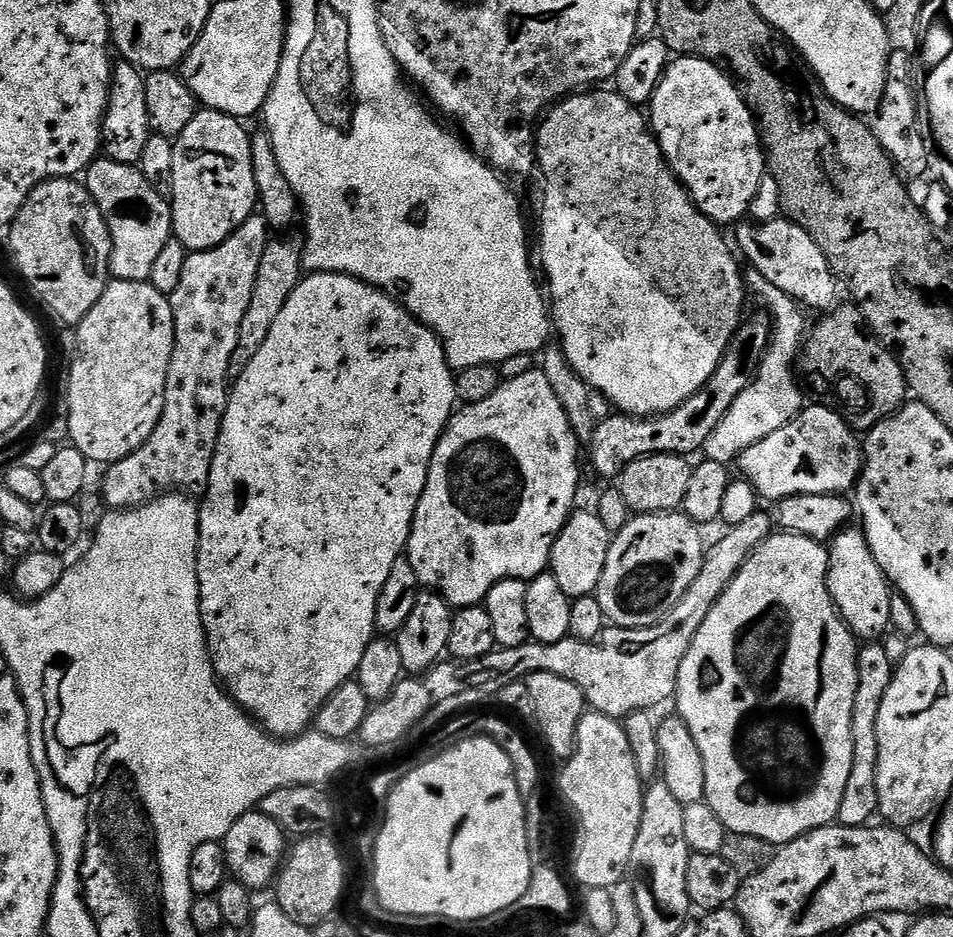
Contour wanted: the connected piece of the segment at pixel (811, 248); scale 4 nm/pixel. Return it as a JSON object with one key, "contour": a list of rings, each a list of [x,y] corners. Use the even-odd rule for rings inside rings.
{"contour":[[[777,218],[765,224],[744,222],[739,228],[741,248],[739,251],[742,256],[744,251],[743,259],[745,261],[748,259],[750,268],[762,274],[767,282],[773,283],[778,290],[784,291],[790,299],[808,310],[810,308],[828,310],[837,303],[837,277],[833,276],[832,268],[828,265],[822,250],[818,250],[814,238],[810,238],[806,230],[802,230],[802,226],[789,223],[784,218]]]}

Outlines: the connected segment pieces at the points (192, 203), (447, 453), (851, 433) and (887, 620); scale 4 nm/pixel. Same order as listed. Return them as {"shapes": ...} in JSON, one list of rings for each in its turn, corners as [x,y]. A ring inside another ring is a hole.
{"shapes":[[[[204,108],[197,111],[190,126],[186,126],[186,130],[175,137],[174,178],[170,197],[172,235],[175,240],[182,242],[189,253],[210,250],[226,242],[226,238],[230,238],[230,234],[234,234],[234,230],[238,230],[238,226],[242,226],[242,222],[246,222],[257,211],[254,162],[250,162],[252,136],[240,124],[243,123],[237,117],[215,112],[213,108]]],[[[539,370],[520,372],[517,376],[510,377],[509,380],[507,377],[500,383],[498,390],[494,390],[494,394],[490,394],[490,398],[477,404],[461,407],[448,421],[440,436],[440,441],[436,444],[434,454],[430,458],[426,486],[422,490],[422,498],[418,502],[414,514],[406,558],[410,562],[410,566],[414,566],[417,581],[425,589],[438,592],[453,610],[459,610],[483,605],[490,590],[498,582],[503,580],[527,582],[534,579],[535,576],[549,571],[556,535],[564,528],[568,517],[577,507],[576,491],[580,488],[580,448],[582,448],[581,441],[577,440],[575,434],[572,433],[566,410],[562,410],[562,402],[558,402],[554,390],[550,390],[550,382],[546,382],[546,374]]],[[[819,402],[813,405],[813,408],[805,407],[788,425],[775,430],[774,434],[754,443],[739,455],[739,475],[754,486],[761,501],[779,502],[798,494],[848,494],[855,489],[856,481],[860,479],[860,469],[864,466],[861,437],[833,408],[825,408]]],[[[849,526],[833,536],[828,553],[828,589],[844,624],[860,642],[876,642],[892,628],[890,598],[894,589],[874,562],[868,543],[859,527]]]]}

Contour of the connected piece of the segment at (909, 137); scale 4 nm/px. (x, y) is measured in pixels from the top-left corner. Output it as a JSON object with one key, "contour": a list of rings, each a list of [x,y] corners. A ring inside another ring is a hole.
{"contour":[[[893,51],[888,58],[888,80],[884,84],[879,107],[874,113],[874,131],[878,142],[892,160],[892,165],[908,182],[918,179],[928,168],[928,144],[920,133],[922,116],[916,113],[916,100],[918,104],[917,89],[912,89],[912,64],[906,53]]]}

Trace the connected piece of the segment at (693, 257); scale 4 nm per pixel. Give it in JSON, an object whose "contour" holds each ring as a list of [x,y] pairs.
{"contour":[[[588,90],[559,101],[543,117],[534,141],[538,172],[544,175],[544,205],[540,208],[540,260],[544,263],[544,276],[548,279],[546,292],[550,297],[550,320],[555,335],[556,332],[560,335],[558,343],[570,366],[574,366],[576,373],[587,382],[593,393],[600,395],[601,392],[616,407],[613,409],[617,413],[626,416],[665,416],[667,412],[682,406],[686,398],[700,391],[714,370],[718,370],[718,362],[724,357],[724,348],[742,323],[740,311],[744,308],[746,297],[745,273],[740,270],[741,261],[734,248],[732,253],[731,246],[724,241],[720,233],[723,231],[696,209],[692,195],[672,173],[672,167],[668,165],[668,159],[664,157],[664,151],[660,149],[645,113],[643,116],[640,113],[643,111],[637,105],[626,102],[615,90],[600,91],[604,90]]]}

